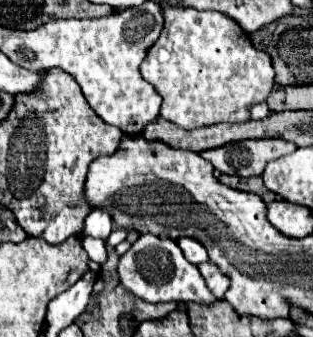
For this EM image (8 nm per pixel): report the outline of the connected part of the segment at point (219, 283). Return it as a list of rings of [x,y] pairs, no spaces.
[[[213,261],[201,263],[201,265],[199,265],[199,273],[205,277],[205,283],[207,283],[207,287],[211,289],[211,293],[221,299],[221,297],[225,295],[225,291],[229,289],[229,277],[223,275]]]

